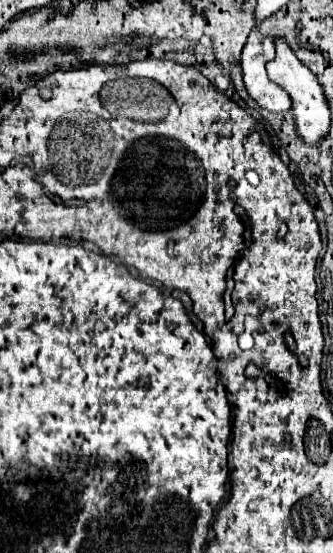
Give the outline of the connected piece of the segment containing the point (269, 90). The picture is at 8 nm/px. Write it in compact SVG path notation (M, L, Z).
M252 28L248 42L242 50L242 70L244 84L250 96L268 112L288 112L290 96L266 74L266 62L274 58L274 40L260 34L258 28Z

